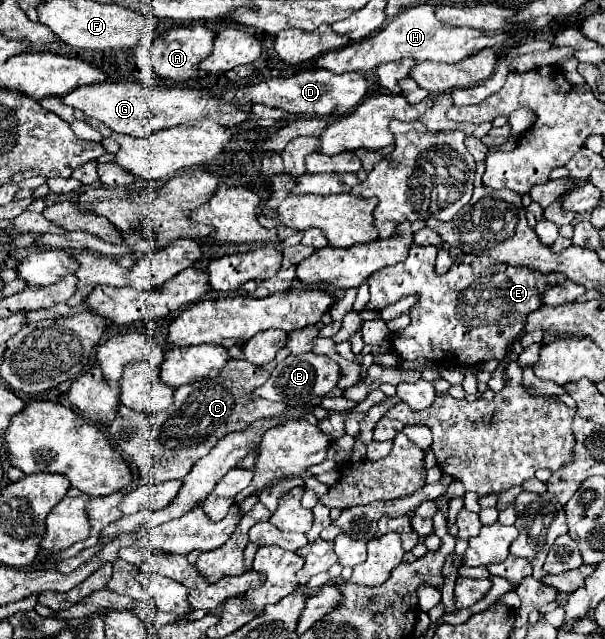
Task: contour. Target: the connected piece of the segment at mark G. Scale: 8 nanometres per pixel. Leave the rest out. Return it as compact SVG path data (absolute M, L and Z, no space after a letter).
M101 82L101 84L91 84L91 86L79 86L67 96L63 96L61 102L75 110L81 110L87 118L95 118L103 122L113 132L129 134L135 138L149 136L161 128L185 124L201 116L209 116L227 128L237 126L245 122L247 118L247 114L239 106L227 104L223 100L215 100L207 92L187 90L187 88L153 88L153 86L143 86L137 82Z

